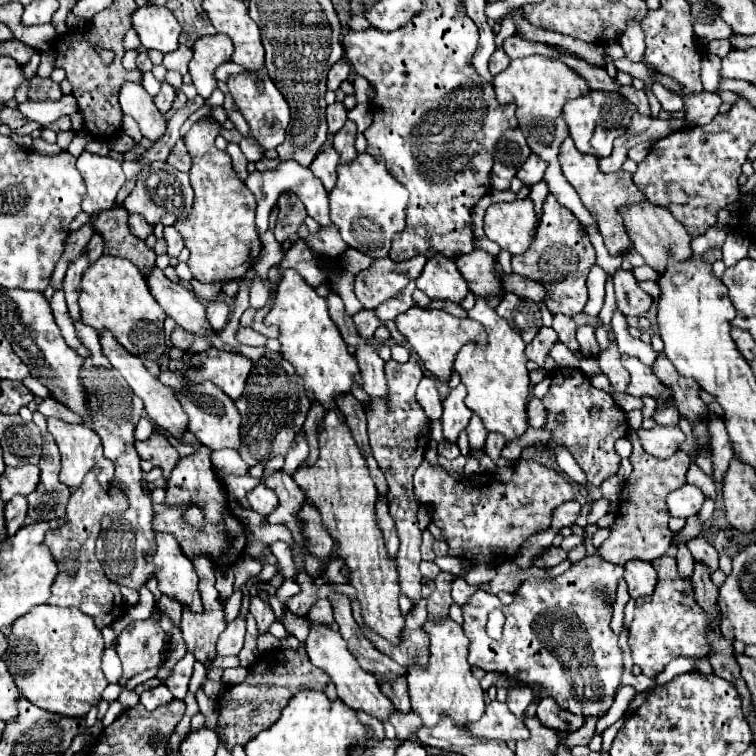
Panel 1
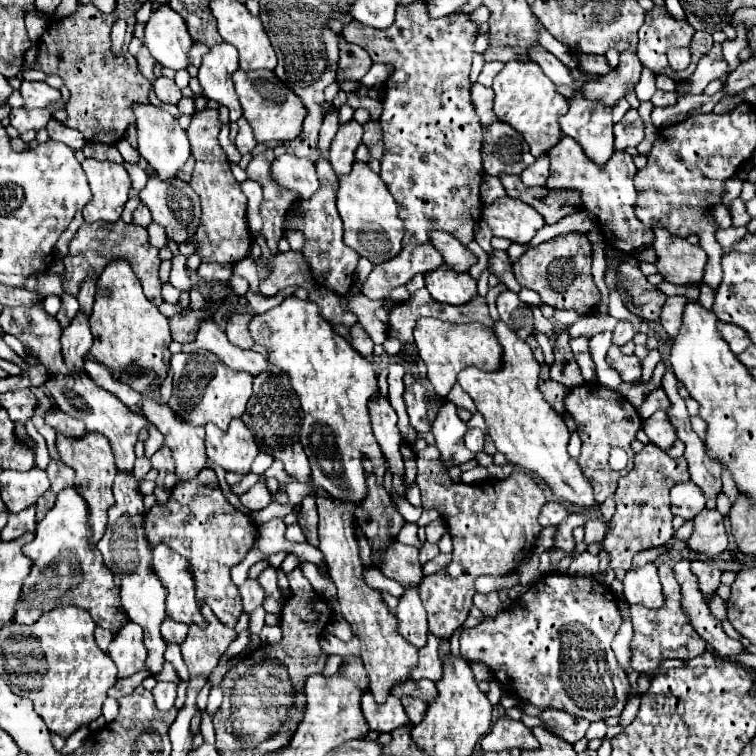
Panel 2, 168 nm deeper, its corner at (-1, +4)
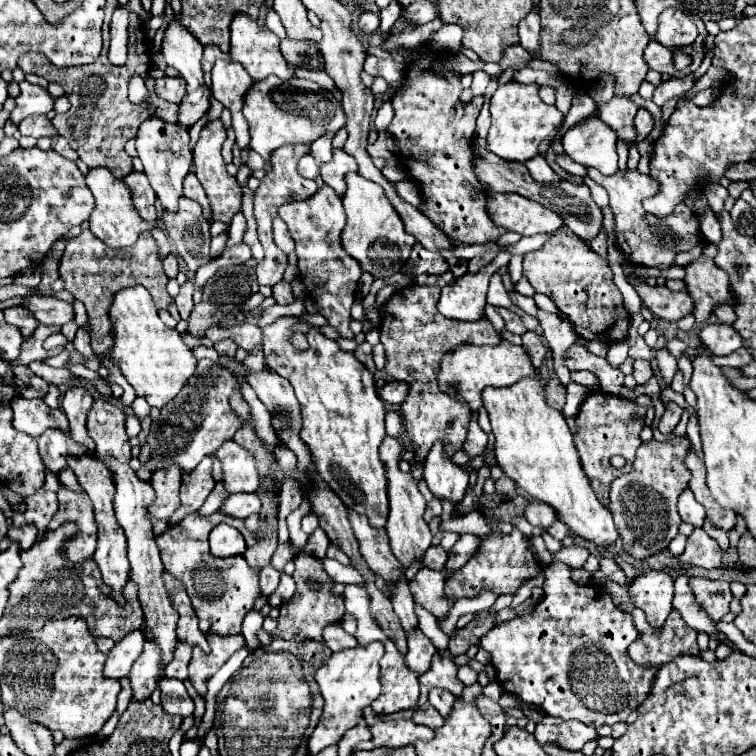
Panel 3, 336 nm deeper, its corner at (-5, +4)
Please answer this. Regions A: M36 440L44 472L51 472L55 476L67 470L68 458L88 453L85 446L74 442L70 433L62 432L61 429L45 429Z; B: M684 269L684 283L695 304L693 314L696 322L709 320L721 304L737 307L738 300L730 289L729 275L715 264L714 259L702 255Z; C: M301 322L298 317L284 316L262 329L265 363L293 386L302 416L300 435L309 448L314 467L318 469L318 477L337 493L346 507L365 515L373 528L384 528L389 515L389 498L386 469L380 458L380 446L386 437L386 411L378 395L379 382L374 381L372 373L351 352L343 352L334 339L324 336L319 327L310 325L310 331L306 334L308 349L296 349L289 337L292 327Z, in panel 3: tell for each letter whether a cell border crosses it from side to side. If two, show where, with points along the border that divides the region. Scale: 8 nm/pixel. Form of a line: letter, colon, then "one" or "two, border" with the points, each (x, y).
A: one
B: one
C: one

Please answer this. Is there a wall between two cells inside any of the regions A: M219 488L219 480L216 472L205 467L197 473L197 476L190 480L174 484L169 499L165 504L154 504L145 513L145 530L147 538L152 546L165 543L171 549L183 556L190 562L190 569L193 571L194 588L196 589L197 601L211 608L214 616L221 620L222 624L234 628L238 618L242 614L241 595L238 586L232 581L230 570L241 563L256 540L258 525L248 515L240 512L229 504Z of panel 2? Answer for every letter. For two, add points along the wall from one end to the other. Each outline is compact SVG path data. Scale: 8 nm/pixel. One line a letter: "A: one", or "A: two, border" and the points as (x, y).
A: one

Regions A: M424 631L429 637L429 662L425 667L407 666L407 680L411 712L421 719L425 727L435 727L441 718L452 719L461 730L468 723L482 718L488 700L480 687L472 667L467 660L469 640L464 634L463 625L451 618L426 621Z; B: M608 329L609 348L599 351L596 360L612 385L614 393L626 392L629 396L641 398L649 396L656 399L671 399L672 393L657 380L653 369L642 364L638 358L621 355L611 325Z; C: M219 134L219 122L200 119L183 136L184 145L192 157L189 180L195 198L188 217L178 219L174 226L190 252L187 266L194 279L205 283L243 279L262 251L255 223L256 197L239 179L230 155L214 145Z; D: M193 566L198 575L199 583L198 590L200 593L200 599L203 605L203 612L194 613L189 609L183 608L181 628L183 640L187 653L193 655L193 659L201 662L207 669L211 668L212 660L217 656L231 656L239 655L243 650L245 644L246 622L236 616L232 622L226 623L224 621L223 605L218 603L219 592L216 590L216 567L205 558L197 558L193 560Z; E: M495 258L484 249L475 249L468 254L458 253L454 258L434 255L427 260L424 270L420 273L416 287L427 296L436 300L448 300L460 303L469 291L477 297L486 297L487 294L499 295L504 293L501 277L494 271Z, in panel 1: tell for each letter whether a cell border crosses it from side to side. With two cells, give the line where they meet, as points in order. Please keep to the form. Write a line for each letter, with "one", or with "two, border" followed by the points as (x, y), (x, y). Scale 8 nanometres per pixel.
A: one
B: two, border (621, 355), (620, 362), (630, 376), (624, 389), (625, 391)
C: one
D: two, border (227, 623), (217, 639), (217, 655)
E: two, border (453, 258), (455, 266), (467, 283), (469, 290)

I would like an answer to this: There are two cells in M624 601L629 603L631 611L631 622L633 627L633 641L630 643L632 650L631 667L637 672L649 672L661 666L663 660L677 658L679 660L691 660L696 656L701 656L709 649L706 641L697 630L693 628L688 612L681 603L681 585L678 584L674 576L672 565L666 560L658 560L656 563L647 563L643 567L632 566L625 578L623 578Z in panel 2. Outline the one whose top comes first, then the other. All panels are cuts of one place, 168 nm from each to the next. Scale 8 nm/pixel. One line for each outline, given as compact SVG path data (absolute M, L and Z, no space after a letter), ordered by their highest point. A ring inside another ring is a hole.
M658 560L655 563L658 570L664 603L657 609L650 609L643 604L630 606L631 622L633 627L633 641L630 643L632 650L631 667L637 672L649 672L661 666L663 660L677 658L679 660L691 660L701 656L709 649L706 641L697 630L693 628L688 612L681 603L681 585L674 576L672 565L666 560Z
M655 563L643 567L632 566L623 578L624 601L657 609L664 603L662 584Z

